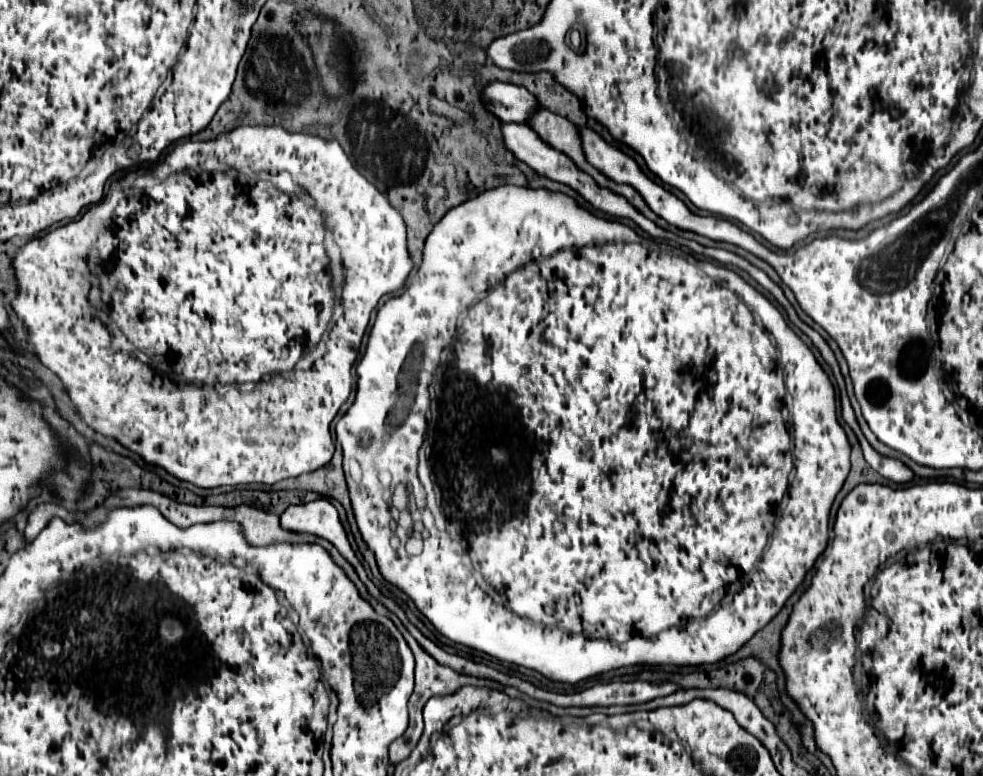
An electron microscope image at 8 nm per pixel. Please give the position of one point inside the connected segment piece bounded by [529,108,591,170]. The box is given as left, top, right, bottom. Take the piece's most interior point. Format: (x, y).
(558, 131)

